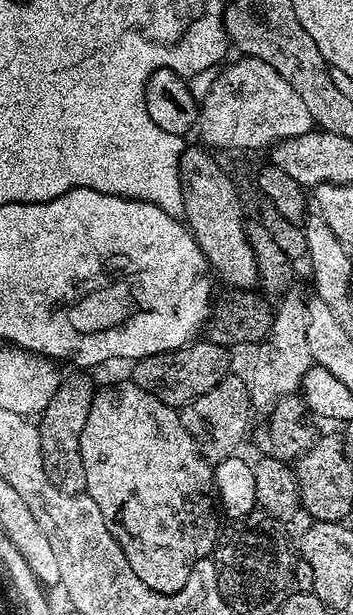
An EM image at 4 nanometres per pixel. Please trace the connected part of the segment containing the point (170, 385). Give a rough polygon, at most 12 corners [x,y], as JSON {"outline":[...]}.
{"outline":[[208,340],[136,359],[131,381],[180,408],[230,373]]}

